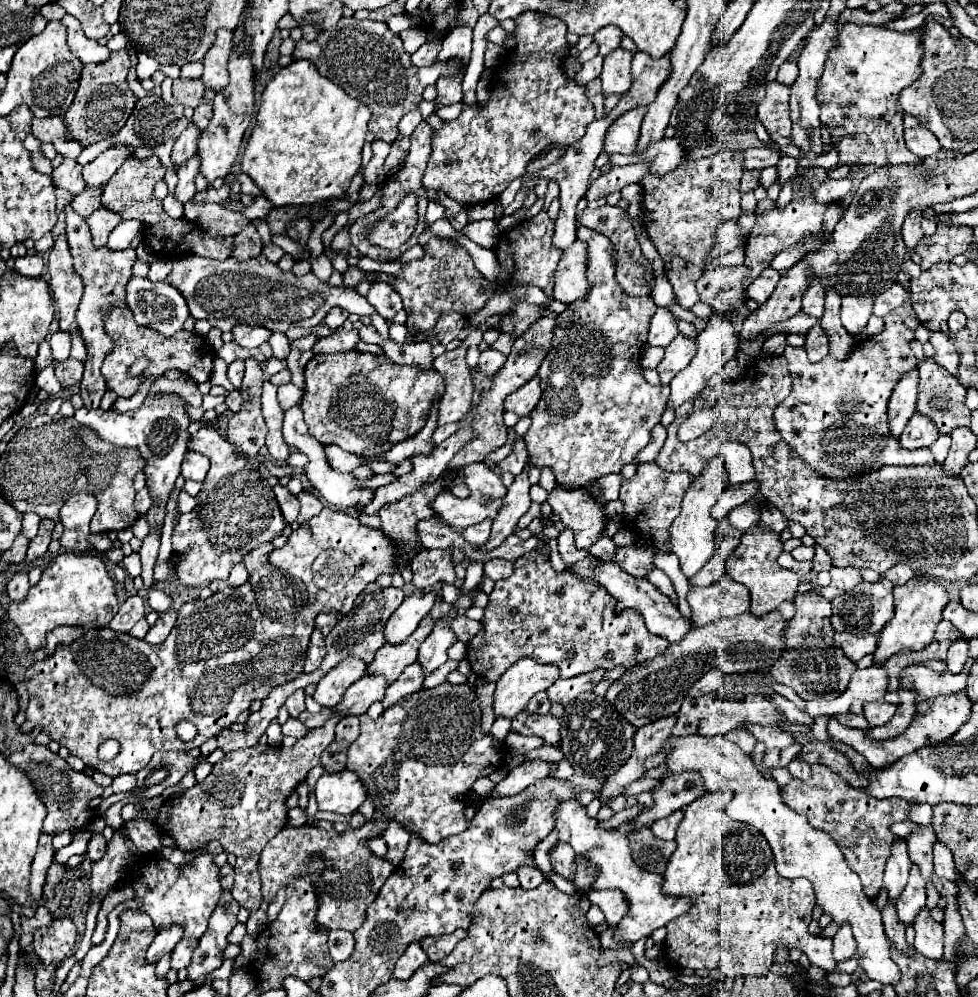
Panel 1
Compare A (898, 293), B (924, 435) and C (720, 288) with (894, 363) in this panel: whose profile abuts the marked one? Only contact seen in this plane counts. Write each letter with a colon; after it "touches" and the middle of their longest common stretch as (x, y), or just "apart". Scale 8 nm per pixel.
A: touches (889, 312)
B: touches (911, 449)
C: apart

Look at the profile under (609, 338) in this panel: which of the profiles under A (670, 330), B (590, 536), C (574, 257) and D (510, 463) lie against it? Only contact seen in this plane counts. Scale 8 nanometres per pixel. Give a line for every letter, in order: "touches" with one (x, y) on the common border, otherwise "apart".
A: touches (649, 323)
B: touches (568, 487)
C: touches (585, 271)
D: touches (526, 449)

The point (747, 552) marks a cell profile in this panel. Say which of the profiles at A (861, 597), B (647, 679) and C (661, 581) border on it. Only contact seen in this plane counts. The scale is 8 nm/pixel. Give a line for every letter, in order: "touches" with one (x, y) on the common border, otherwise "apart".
A: apart
B: touches (762, 614)
C: apart

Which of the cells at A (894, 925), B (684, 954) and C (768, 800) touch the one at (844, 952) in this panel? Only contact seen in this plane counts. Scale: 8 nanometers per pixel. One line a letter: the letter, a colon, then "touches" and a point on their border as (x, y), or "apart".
A: apart
B: touches (832, 952)
C: touches (853, 936)

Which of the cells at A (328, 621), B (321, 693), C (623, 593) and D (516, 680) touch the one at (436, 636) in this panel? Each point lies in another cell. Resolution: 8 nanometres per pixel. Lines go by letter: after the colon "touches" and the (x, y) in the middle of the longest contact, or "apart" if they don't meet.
A: apart
B: apart
C: apart
D: apart

